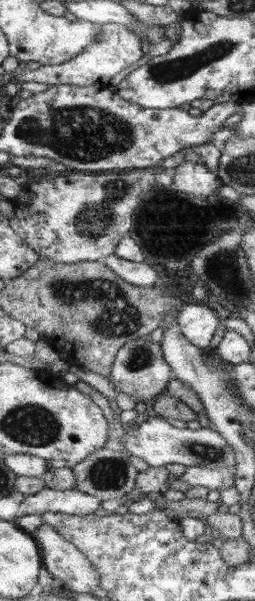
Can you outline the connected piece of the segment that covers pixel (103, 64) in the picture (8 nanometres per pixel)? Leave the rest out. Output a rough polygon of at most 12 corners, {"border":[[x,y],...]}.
{"border":[[122,24],[61,64],[26,68],[18,83],[108,87],[144,57]]}

